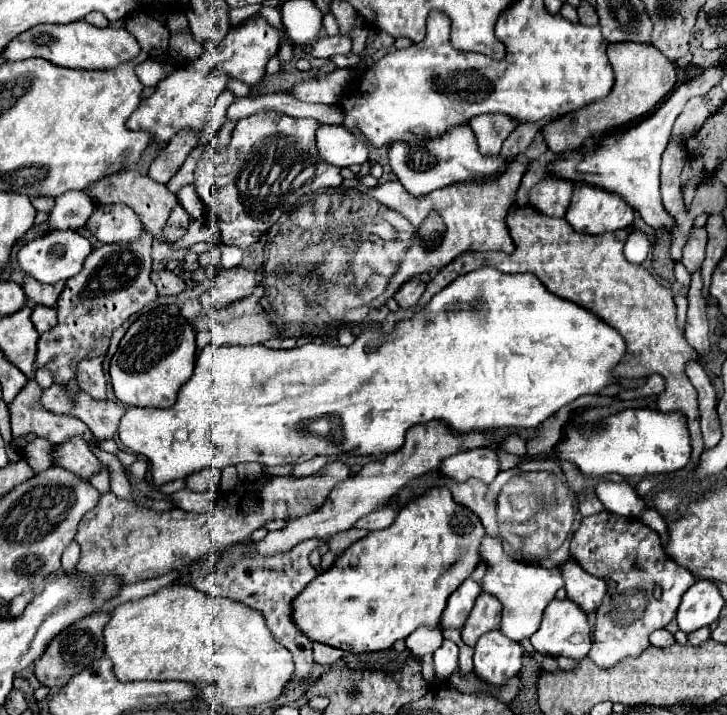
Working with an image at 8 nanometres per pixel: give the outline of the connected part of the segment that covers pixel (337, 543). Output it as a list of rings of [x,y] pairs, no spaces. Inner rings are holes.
[[[349,528],[349,530],[345,530],[345,532],[337,532],[337,534],[333,534],[327,542],[329,542],[329,548],[331,548],[331,552],[335,552],[335,554],[341,554],[341,552],[345,552],[353,542],[357,542],[357,540],[361,540],[363,536],[365,536],[367,532],[365,530],[357,530],[357,528]]]

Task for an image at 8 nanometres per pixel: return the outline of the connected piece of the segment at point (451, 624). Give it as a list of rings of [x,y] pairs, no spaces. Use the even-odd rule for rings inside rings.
[[[471,578],[465,580],[465,584],[461,584],[453,596],[449,596],[449,604],[441,616],[441,628],[463,628],[479,592],[481,586],[477,582]]]

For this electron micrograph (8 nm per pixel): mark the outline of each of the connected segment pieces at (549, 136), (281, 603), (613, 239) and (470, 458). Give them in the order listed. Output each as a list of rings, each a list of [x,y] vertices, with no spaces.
[[[625,42],[625,44],[609,44],[607,46],[607,56],[615,72],[615,84],[603,100],[595,100],[575,112],[567,112],[565,116],[549,122],[543,128],[543,138],[555,154],[571,152],[583,146],[585,138],[605,134],[607,130],[621,126],[633,118],[641,118],[647,112],[651,112],[675,86],[677,82],[677,72],[675,64],[669,62],[657,48],[647,46],[647,44],[635,44],[635,42]]]
[[[305,540],[295,548],[291,548],[289,552],[281,552],[269,558],[241,558],[239,562],[235,562],[235,566],[225,564],[227,560],[219,556],[215,568],[209,574],[205,568],[201,568],[203,564],[199,562],[191,566],[191,584],[197,590],[205,590],[217,598],[223,596],[223,598],[241,602],[247,608],[259,610],[265,616],[271,633],[293,654],[295,676],[299,678],[305,678],[311,666],[315,664],[313,648],[311,648],[313,642],[307,636],[301,636],[301,632],[297,632],[297,626],[289,618],[289,608],[291,608],[293,596],[297,596],[297,592],[301,592],[301,588],[305,588],[305,584],[309,584],[309,580],[317,576],[317,570],[309,564],[309,552],[315,550],[317,546],[319,546],[319,540]]]
[[[513,208],[507,216],[507,228],[513,236],[515,252],[487,252],[485,264],[507,274],[531,272],[549,288],[549,292],[581,306],[581,292],[593,292],[593,302],[585,304],[585,308],[613,326],[623,336],[627,346],[623,360],[617,364],[617,368],[613,368],[613,380],[619,382],[621,378],[649,378],[651,374],[663,376],[665,390],[659,394],[659,410],[679,410],[687,416],[693,444],[691,460],[697,462],[705,446],[699,428],[697,390],[689,382],[685,366],[689,362],[699,362],[699,354],[687,344],[683,330],[677,328],[677,312],[671,290],[659,284],[649,270],[627,262],[623,256],[627,230],[617,230],[601,236],[579,234],[573,232],[573,228],[569,228],[563,218],[543,216],[533,208]]]
[[[489,448],[457,452],[439,464],[439,472],[455,482],[461,482],[467,478],[479,478],[489,484],[499,472],[497,452]]]

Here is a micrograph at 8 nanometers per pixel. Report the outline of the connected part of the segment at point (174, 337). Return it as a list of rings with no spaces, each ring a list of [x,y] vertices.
[[[159,306],[139,316],[123,336],[111,358],[111,384],[115,396],[125,406],[171,408],[177,392],[191,378],[195,364],[195,332],[177,306]]]

